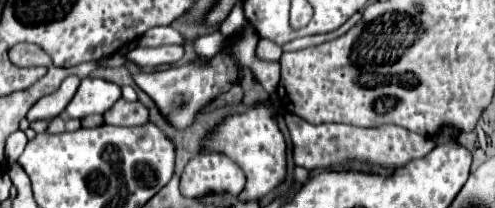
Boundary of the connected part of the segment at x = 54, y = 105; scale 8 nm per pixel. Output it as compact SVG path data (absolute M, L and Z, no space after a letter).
M74 75L66 77L66 79L62 81L62 85L60 85L58 91L50 93L50 95L46 95L46 97L42 97L42 99L38 99L38 101L32 105L32 109L28 111L26 119L28 119L28 121L36 121L36 119L48 119L48 121L50 121L50 119L54 119L56 115L60 115L60 113L66 109L66 105L68 105L70 99L74 97L78 85L80 85L80 77L74 77Z

